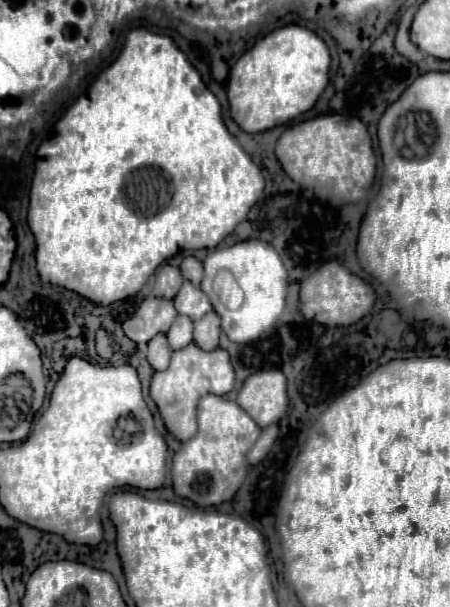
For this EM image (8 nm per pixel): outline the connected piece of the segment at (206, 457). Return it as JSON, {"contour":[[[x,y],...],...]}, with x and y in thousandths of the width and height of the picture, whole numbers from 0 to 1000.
{"contour":[[[456,651],[442,661],[438,684],[442,713],[407,730],[402,743],[384,753],[384,809],[402,822],[420,822],[442,835],[473,835],[513,825],[536,802],[544,789],[544,750],[571,727],[580,707],[567,700],[562,710],[562,690],[522,661],[500,661],[482,651]]]}

